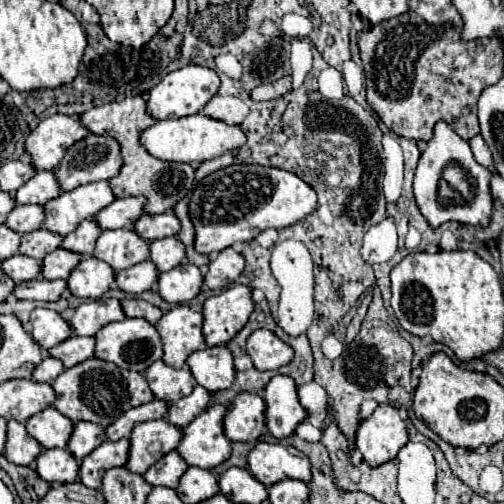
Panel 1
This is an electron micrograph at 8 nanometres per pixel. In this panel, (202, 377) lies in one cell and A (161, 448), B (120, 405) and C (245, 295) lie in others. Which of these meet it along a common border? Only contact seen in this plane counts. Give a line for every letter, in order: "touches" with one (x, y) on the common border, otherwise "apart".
A: apart
B: apart
C: touches (217, 345)

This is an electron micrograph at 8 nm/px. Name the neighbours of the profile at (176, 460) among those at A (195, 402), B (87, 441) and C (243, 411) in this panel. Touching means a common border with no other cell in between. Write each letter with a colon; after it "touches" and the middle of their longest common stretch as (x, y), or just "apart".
A: apart
B: apart
C: apart

